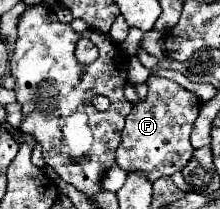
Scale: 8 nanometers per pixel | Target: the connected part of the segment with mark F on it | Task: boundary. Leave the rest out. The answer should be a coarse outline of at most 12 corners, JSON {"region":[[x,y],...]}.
{"region":[[147,79],[117,147],[119,167],[155,181],[193,155],[199,99]]}

